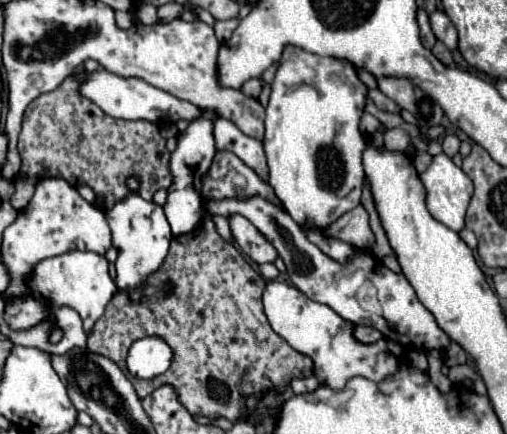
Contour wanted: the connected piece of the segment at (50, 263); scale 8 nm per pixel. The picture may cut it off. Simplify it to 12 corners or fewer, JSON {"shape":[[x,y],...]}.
{"shape":[[107,258],[37,262],[29,286],[77,310],[87,334],[117,292]]}

